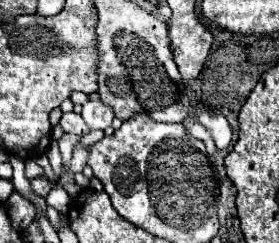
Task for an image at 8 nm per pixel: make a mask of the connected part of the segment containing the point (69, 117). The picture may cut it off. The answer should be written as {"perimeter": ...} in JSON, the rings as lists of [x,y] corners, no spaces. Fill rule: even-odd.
{"perimeter":[[[75,112],[63,114],[63,118],[61,118],[61,126],[65,128],[65,132],[73,132],[73,134],[77,134],[77,136],[87,134],[87,126],[85,126],[83,118],[81,118],[79,114],[75,114]]]}

